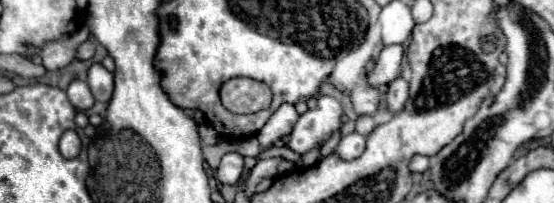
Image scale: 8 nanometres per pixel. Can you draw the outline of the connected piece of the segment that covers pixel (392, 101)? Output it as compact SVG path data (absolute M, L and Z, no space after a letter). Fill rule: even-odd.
M398 77L398 79L394 79L394 81L388 85L388 93L386 93L388 109L390 109L392 113L402 111L406 99L408 99L408 81L406 81L404 77Z

